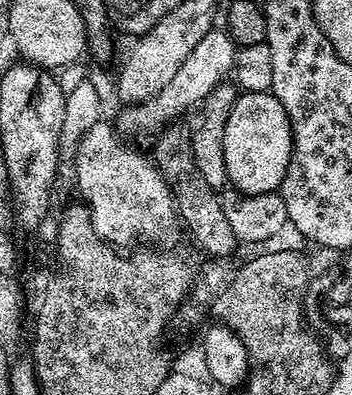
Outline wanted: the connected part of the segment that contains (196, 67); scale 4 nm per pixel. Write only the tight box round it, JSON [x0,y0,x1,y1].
[118,30,237,137]

